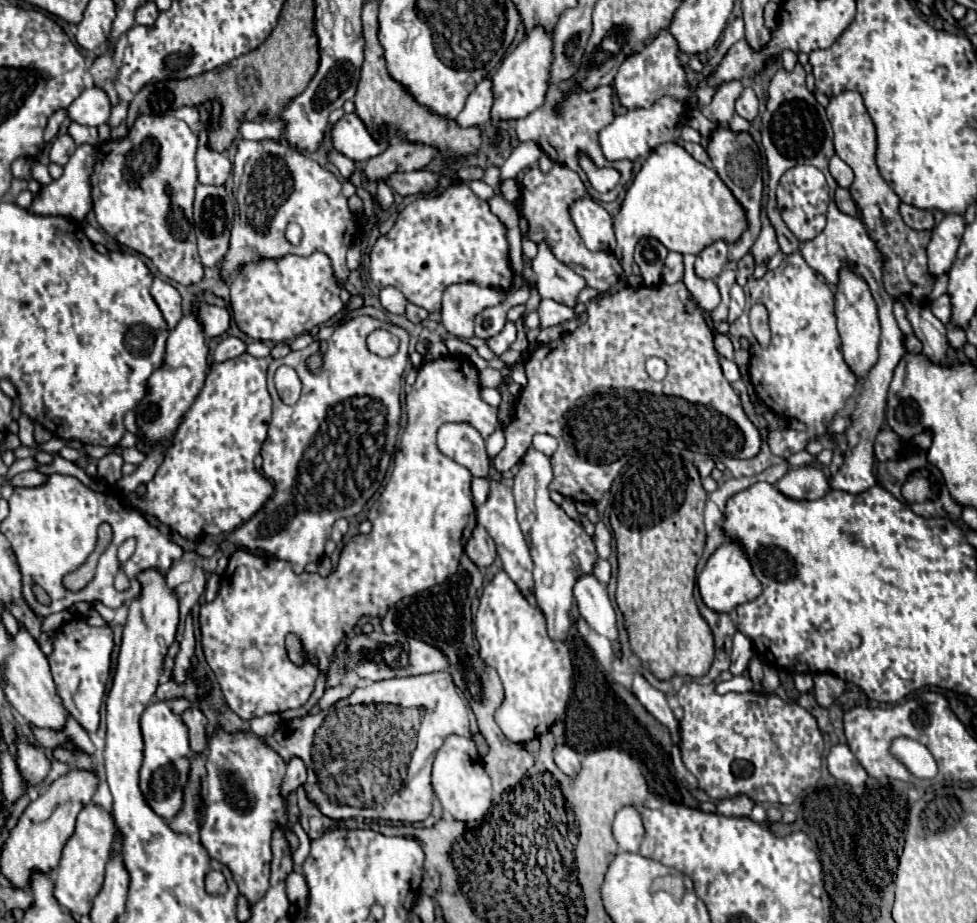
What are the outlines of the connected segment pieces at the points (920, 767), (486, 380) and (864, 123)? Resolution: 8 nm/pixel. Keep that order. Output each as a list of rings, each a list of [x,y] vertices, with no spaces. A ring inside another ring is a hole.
[[[894,739],[892,751],[896,759],[902,759],[902,763],[908,767],[908,771],[920,779],[932,779],[936,777],[936,763],[930,751],[922,747],[922,743],[914,739]]]
[[[486,367],[486,369],[480,371],[480,375],[482,375],[482,387],[500,387],[502,373],[498,369]]]
[[[838,93],[830,99],[826,107],[826,115],[832,123],[834,129],[834,149],[836,155],[850,165],[854,171],[854,183],[850,185],[850,193],[860,209],[862,221],[868,229],[868,235],[874,239],[880,255],[882,255],[882,281],[884,289],[892,297],[900,295],[910,295],[918,299],[920,303],[928,303],[928,295],[934,285],[934,277],[928,273],[926,267],[926,247],[932,239],[930,231],[914,231],[910,229],[898,211],[900,199],[892,191],[892,187],[882,179],[876,161],[874,161],[874,151],[876,151],[876,131],[874,123],[864,107],[862,95],[860,93]]]

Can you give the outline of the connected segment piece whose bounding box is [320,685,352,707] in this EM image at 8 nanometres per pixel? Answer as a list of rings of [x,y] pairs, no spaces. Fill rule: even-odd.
[[[342,685],[342,687],[332,687],[332,689],[324,691],[324,695],[322,695],[322,699],[320,699],[320,707],[330,707],[334,701],[346,697],[350,691],[352,691],[352,689],[346,687],[346,685]]]

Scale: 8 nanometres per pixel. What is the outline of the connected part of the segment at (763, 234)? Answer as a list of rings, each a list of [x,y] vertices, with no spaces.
[[[766,223],[762,227],[762,231],[760,231],[758,239],[754,241],[754,245],[752,245],[750,251],[752,251],[754,259],[756,259],[756,263],[768,261],[778,251],[778,241],[776,241],[776,233],[774,233],[772,223]]]

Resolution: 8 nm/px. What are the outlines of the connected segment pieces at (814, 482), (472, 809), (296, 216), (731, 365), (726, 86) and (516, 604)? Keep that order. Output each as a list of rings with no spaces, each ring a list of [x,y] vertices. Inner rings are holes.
[[[804,465],[800,469],[790,469],[776,485],[776,489],[794,501],[814,501],[824,497],[830,489],[824,473],[814,465]]]
[[[450,735],[436,753],[432,769],[432,787],[442,807],[458,821],[482,819],[492,805],[492,783],[482,767],[482,759],[476,751],[476,743],[470,737]]]
[[[240,137],[236,155],[238,159],[246,159],[246,165],[236,197],[238,213],[232,225],[230,249],[220,261],[220,279],[226,283],[232,273],[262,259],[282,259],[286,255],[308,257],[320,251],[330,257],[336,283],[344,285],[350,275],[346,267],[346,251],[354,245],[360,225],[348,207],[348,199],[342,195],[338,177],[304,153],[272,139],[246,141]],[[292,221],[304,231],[298,247],[288,245],[284,239],[286,225]]]
[[[720,357],[720,365],[724,367],[722,371],[724,371],[724,375],[726,375],[726,379],[728,379],[730,383],[734,383],[734,381],[740,379],[740,371],[738,371],[738,367],[736,367],[734,361],[728,361],[728,359]]]
[[[728,81],[718,85],[712,101],[704,107],[700,107],[702,115],[714,123],[728,123],[734,115],[734,101],[742,93],[742,83],[740,81]]]
[[[500,571],[480,597],[480,607],[474,621],[480,657],[488,667],[494,667],[504,685],[504,701],[494,713],[494,721],[502,733],[514,743],[528,743],[564,717],[574,683],[572,659],[566,643],[548,637],[546,615],[540,607],[530,605],[516,583]]]

